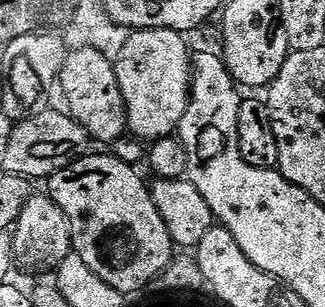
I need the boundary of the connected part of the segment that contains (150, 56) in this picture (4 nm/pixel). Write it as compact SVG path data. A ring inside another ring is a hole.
M136 30L126 36L127 43L113 61L123 103L127 105L128 131L148 143L170 138L178 131L191 102L193 50L187 47L188 39L175 30Z

